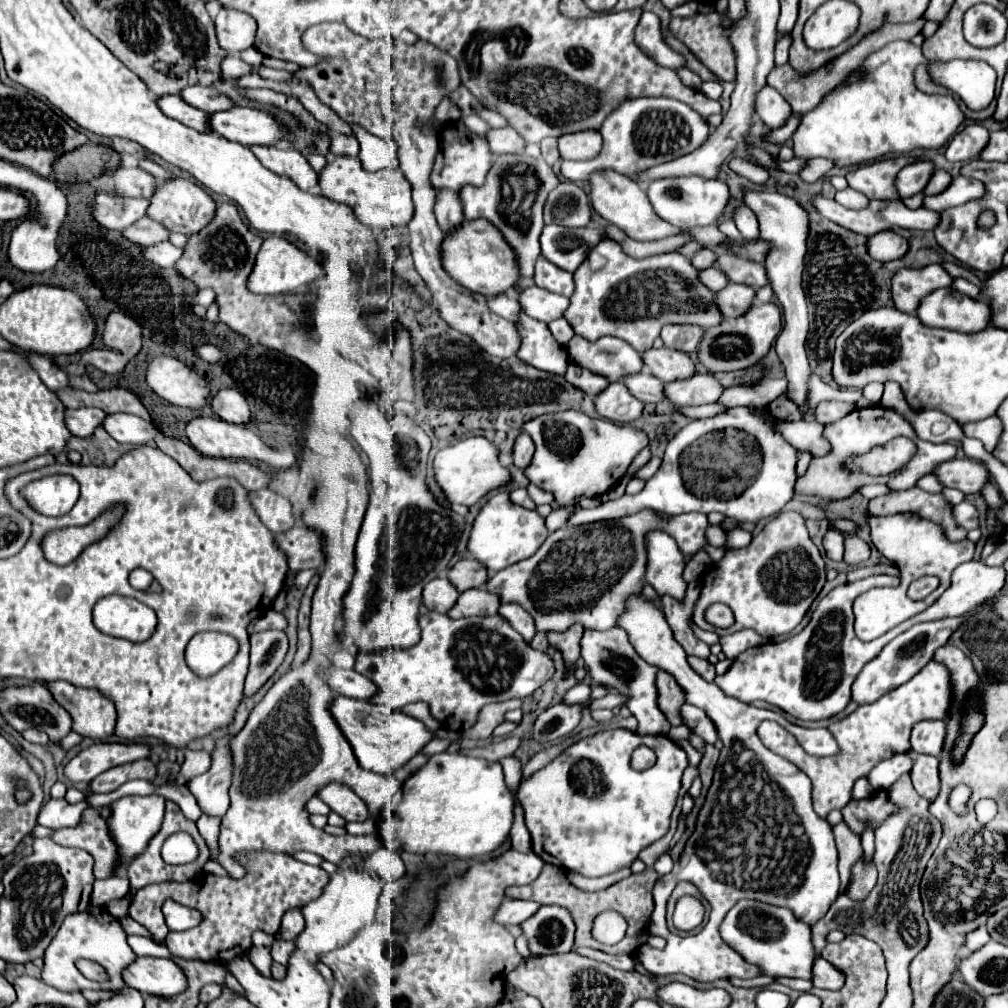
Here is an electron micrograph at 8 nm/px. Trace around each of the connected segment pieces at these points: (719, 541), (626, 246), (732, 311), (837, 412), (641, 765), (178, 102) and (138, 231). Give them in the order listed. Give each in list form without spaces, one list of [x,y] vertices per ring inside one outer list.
[[[710,526],[708,530],[706,530],[706,540],[708,540],[708,544],[710,546],[718,546],[718,548],[722,548],[724,546],[724,532],[722,532],[722,528],[716,528],[716,526]]]
[[[608,226],[604,230],[604,234],[612,240],[616,240],[622,246],[622,250],[632,258],[646,258],[646,256],[652,256],[652,254],[670,252],[670,250],[688,242],[682,236],[674,236],[670,240],[656,240],[656,242],[638,242],[638,240],[632,240],[630,236],[626,236],[626,232],[622,232],[620,228],[614,228],[614,226]]]
[[[726,284],[726,288],[722,288],[716,294],[716,304],[718,310],[726,316],[726,318],[738,318],[742,316],[742,312],[746,312],[746,308],[752,304],[754,300],[754,288],[744,286],[744,284]]]
[[[820,402],[816,408],[816,420],[820,424],[830,424],[834,420],[840,420],[842,416],[846,416],[850,410],[854,410],[854,404],[846,404],[846,402]]]
[[[636,748],[632,754],[632,768],[634,770],[646,770],[652,766],[652,750],[650,748]]]
[[[168,94],[168,96],[160,96],[158,98],[158,108],[162,108],[162,112],[168,116],[168,118],[174,118],[190,128],[196,128],[200,132],[208,132],[208,116],[206,112],[202,110],[196,110],[192,106],[188,106],[180,96],[176,94]]]
[[[140,218],[138,222],[134,222],[134,226],[122,230],[122,236],[138,246],[164,242],[164,240],[168,240],[168,234],[170,232],[166,228],[162,228],[162,224],[158,224],[150,218]]]

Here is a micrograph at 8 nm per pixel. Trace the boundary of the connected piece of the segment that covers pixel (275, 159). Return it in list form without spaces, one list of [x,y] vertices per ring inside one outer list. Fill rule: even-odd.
[[[252,146],[250,150],[264,168],[276,172],[278,176],[290,178],[304,192],[312,190],[318,184],[318,174],[312,172],[308,160],[300,152],[274,146]]]

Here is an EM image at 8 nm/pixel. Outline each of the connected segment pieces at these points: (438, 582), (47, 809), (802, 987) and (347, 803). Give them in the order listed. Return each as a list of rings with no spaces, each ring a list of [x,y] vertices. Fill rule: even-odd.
[[[442,576],[442,578],[436,578],[424,586],[422,604],[428,610],[436,610],[436,612],[446,614],[454,606],[454,600],[458,600],[458,596],[460,596],[458,590],[448,582],[446,576]]]
[[[50,798],[48,804],[44,804],[42,812],[40,812],[40,824],[44,828],[50,828],[50,830],[60,830],[60,828],[72,828],[72,826],[80,826],[82,824],[82,818],[84,818],[84,810],[92,808],[88,804],[88,800],[82,800],[78,804],[70,804],[62,800],[54,800]]]
[[[780,977],[777,978],[776,981],[796,991],[808,992],[813,988],[811,980]]]
[[[328,782],[324,784],[316,796],[326,802],[330,806],[330,810],[334,810],[336,814],[340,814],[346,822],[362,822],[366,818],[370,818],[366,804],[354,794],[350,792],[350,788],[342,782]]]

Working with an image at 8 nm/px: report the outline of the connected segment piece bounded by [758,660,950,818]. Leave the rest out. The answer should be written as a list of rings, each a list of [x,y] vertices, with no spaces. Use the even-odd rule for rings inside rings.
[[[930,660],[910,682],[906,682],[906,684],[898,686],[896,690],[884,694],[880,700],[876,700],[872,704],[858,706],[844,720],[838,720],[838,722],[828,726],[828,730],[834,734],[834,738],[840,746],[840,754],[834,756],[834,758],[808,756],[790,732],[786,732],[780,724],[774,724],[774,722],[768,722],[768,720],[758,726],[758,738],[762,740],[762,744],[768,750],[772,750],[774,754],[796,764],[798,768],[802,768],[810,776],[814,812],[820,818],[826,818],[830,810],[834,810],[834,808],[840,810],[850,802],[850,788],[852,788],[854,780],[866,776],[868,770],[878,760],[890,758],[892,754],[902,754],[902,752],[910,750],[910,742],[908,742],[910,728],[918,720],[926,720],[926,718],[944,720],[948,706],[950,706],[950,676],[948,676],[948,670],[942,664]]]

